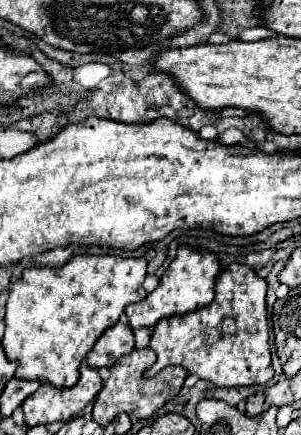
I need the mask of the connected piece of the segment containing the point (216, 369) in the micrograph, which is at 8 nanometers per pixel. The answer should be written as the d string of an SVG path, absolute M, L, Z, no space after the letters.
M230 264L216 278L216 298L212 304L192 314L162 318L152 330L150 348L156 352L158 360L144 372L146 378L152 378L166 366L182 366L188 374L196 374L200 380L208 380L214 386L266 384L274 376L266 324L266 280L256 276L254 270L246 264Z

